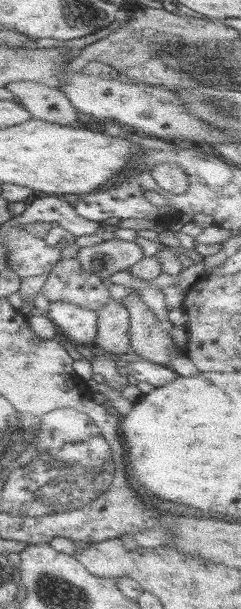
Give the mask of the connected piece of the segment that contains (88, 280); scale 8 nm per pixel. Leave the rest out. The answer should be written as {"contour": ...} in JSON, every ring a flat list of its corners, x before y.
{"contour":[[74,258,59,259,40,290,52,302,70,302,98,310,110,299,110,292,99,275,86,271]]}

